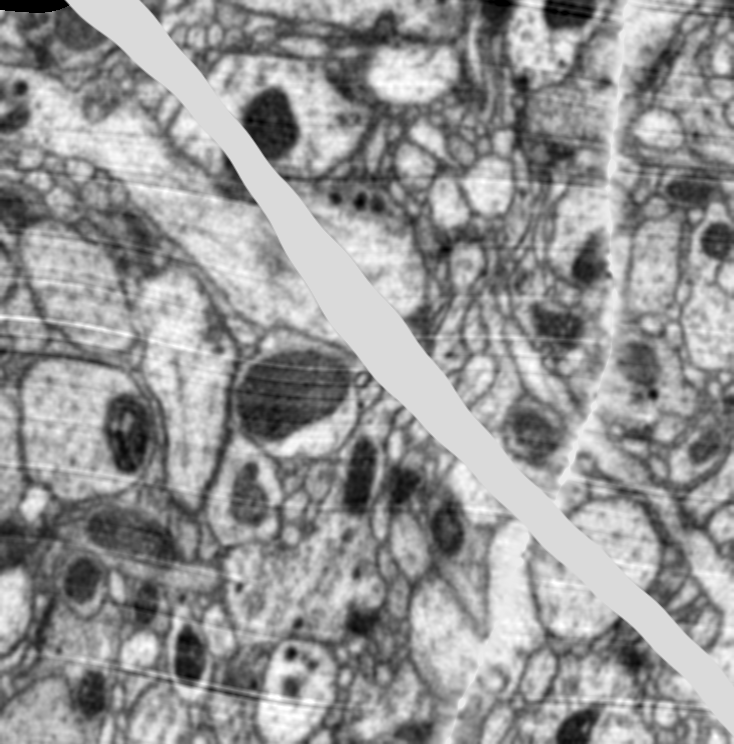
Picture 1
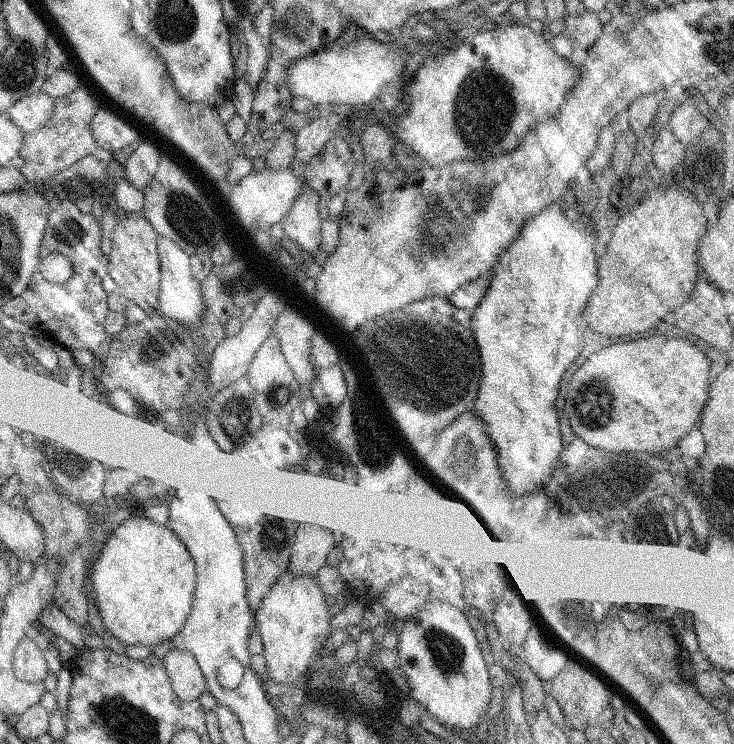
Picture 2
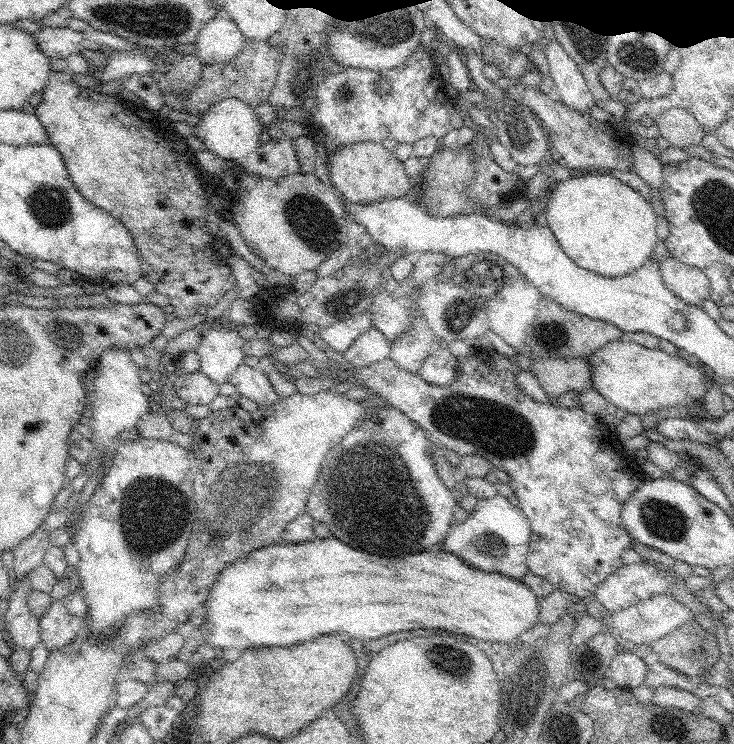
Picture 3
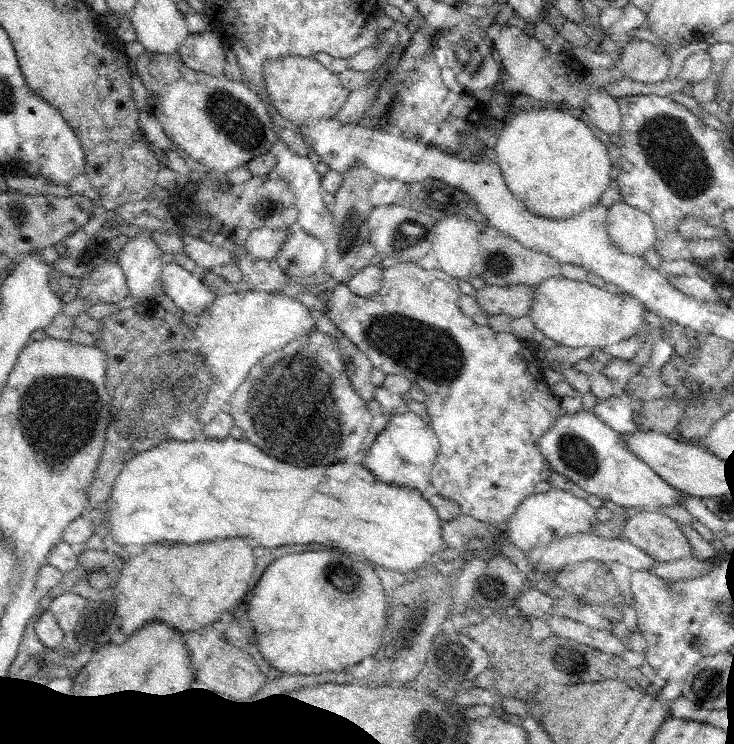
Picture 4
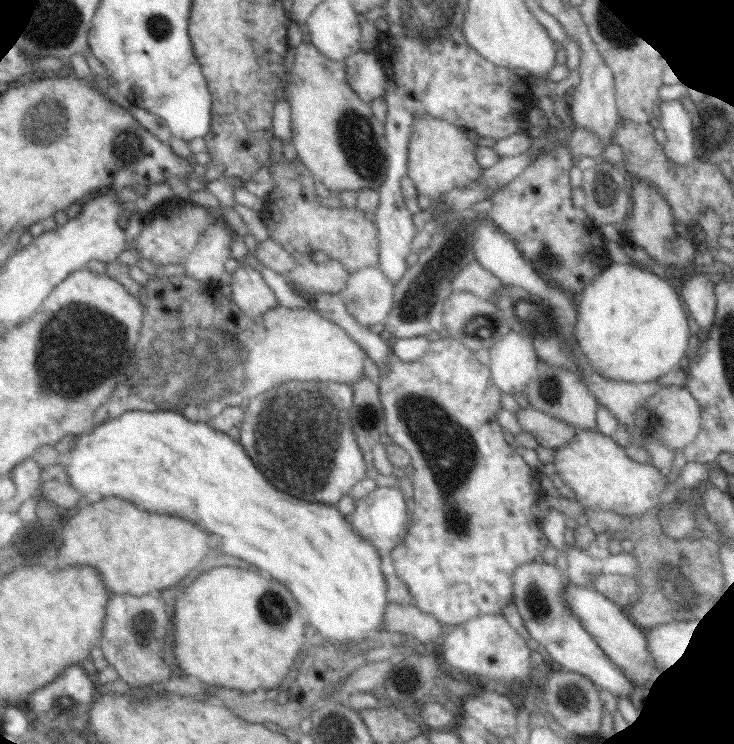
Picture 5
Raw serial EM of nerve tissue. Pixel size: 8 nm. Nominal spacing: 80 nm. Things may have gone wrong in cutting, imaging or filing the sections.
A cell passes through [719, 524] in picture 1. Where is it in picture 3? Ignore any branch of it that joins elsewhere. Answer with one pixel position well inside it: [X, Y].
[571, 88]

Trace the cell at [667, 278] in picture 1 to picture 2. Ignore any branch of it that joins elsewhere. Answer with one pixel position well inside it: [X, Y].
[133, 262]

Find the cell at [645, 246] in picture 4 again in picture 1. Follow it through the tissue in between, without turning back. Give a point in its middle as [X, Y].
[539, 672]

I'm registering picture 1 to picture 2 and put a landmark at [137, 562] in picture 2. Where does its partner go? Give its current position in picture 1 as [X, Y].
[616, 540]

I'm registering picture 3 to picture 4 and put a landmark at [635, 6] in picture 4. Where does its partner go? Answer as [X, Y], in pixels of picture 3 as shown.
[670, 76]

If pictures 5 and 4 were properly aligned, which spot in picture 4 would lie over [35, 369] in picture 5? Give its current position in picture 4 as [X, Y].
[30, 457]

